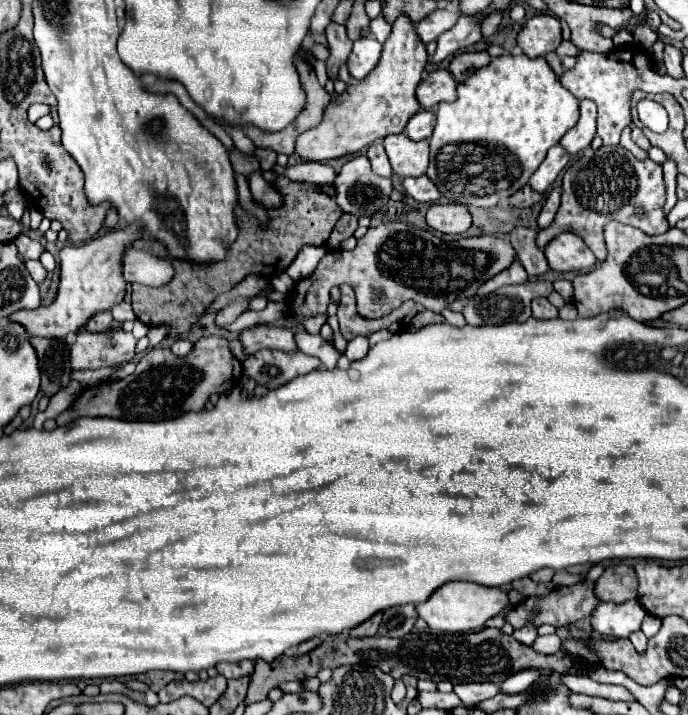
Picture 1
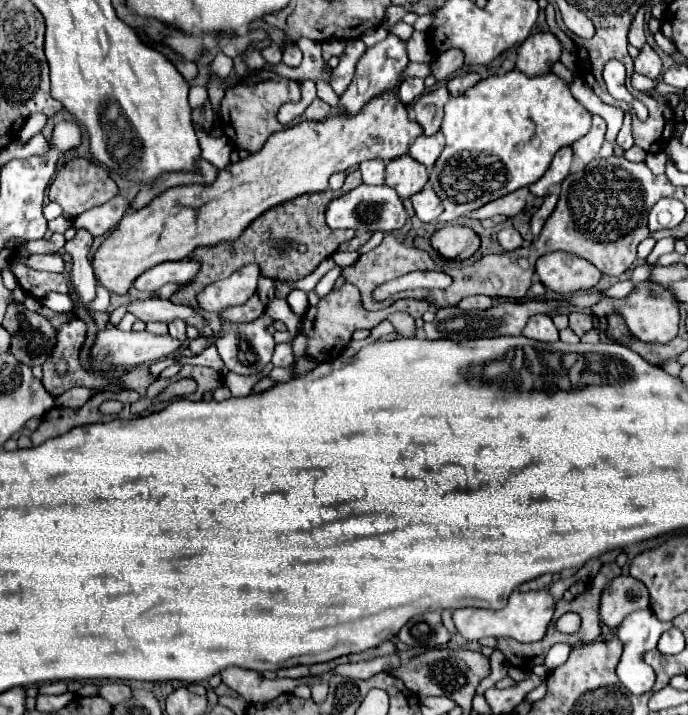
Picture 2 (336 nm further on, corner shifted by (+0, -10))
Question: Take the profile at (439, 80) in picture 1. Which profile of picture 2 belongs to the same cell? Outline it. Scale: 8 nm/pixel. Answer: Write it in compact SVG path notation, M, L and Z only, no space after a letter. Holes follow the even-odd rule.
M438 86L426 94L422 94L416 104L412 104L416 122L424 128L426 136L432 136L440 130L442 118L444 118L444 104L448 102L450 94L446 86Z

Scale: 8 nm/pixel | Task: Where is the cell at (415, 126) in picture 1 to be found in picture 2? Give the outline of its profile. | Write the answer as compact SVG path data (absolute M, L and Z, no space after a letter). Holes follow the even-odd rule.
M438 132L434 136L418 136L410 146L408 154L426 168L430 168L438 160L442 148L444 148L444 136L442 132Z

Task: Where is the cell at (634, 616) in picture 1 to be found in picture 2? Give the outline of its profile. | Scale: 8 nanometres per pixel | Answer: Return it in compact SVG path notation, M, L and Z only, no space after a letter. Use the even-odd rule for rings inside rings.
M638 610L638 612L632 612L628 614L628 618L624 618L624 622L618 626L618 638L624 646L624 652L620 656L620 662L616 666L616 676L620 678L620 682L632 692L632 694L644 694L644 692L650 692L652 686L654 686L654 680L656 676L652 676L650 672L650 666L644 662L644 654L648 650L654 650L656 644L658 644L658 638L670 630L672 624L670 622L660 622L652 610Z

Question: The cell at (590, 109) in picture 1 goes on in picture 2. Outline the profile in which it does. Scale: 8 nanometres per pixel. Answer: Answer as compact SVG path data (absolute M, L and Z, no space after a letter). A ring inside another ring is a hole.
M564 146L564 148L560 148L558 154L554 156L550 168L546 170L546 174L544 174L538 182L534 182L534 184L530 186L530 192L536 194L536 196L546 196L546 192L548 192L548 188L550 188L552 184L562 182L562 180L570 174L572 158L574 158L574 154L572 154L572 146Z

